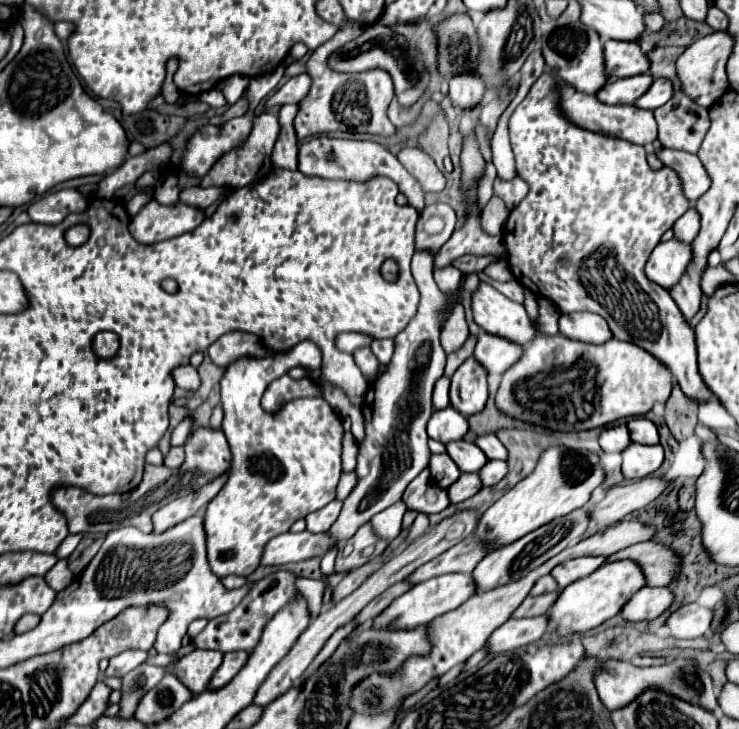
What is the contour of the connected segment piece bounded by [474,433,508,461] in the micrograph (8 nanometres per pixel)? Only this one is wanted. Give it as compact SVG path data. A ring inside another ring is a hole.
M480 435L480 437L476 437L476 441L474 441L482 451L484 451L484 455L488 457L488 459L502 459L502 461L506 461L506 457L508 457L508 453L506 453L506 449L504 449L504 445L498 441L498 437L496 435Z

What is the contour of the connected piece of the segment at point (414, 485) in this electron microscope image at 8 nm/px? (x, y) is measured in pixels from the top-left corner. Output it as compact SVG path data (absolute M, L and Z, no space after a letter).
M424 469L414 481L410 481L410 485L402 495L402 501L410 511L418 511L426 515L440 513L444 507L450 505L448 493L436 487L436 483L432 483L428 469Z

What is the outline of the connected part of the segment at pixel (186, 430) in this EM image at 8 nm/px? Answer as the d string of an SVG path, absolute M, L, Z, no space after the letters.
M186 417L182 423L172 431L172 445L174 447L184 445L186 439L190 434L190 430L192 427L192 419L190 417Z

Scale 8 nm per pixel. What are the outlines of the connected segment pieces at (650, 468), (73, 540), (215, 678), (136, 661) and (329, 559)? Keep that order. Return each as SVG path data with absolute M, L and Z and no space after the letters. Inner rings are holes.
M630 443L622 451L622 473L628 481L644 479L652 475L664 461L662 445L640 445Z
M68 535L62 543L60 543L60 547L56 549L56 557L58 559L66 559L74 549L76 549L76 545L80 543L80 539L82 539L82 535Z
M232 651L232 653L224 655L220 671L216 671L216 675L212 675L212 683L208 689L224 687L236 675L236 671L240 671L244 667L246 661L248 661L248 651Z
M140 649L122 651L120 655L116 655L116 657L110 659L110 665L104 671L104 675L108 675L108 677L124 677L128 671L136 669L146 659L148 659L148 651L140 651Z
M334 547L334 549L330 549L330 551L322 557L320 569L322 569L322 575L324 575L324 577L328 577L328 575L334 573L334 559L336 559L336 553L338 553L338 549Z

